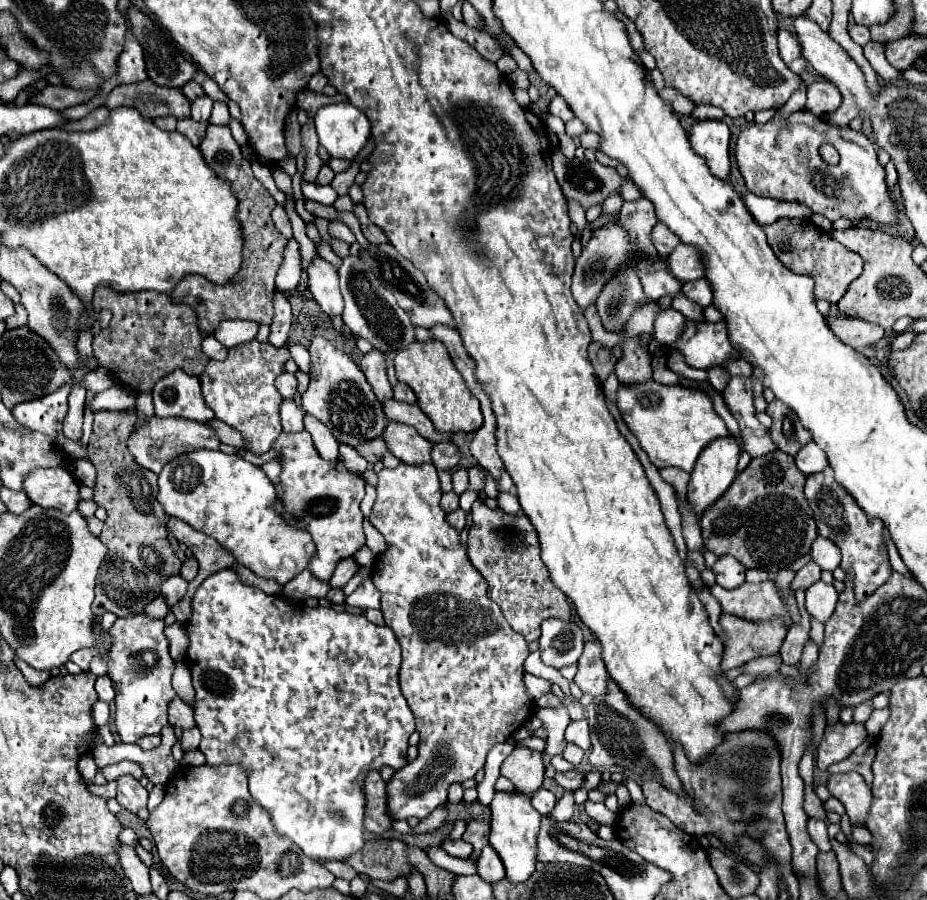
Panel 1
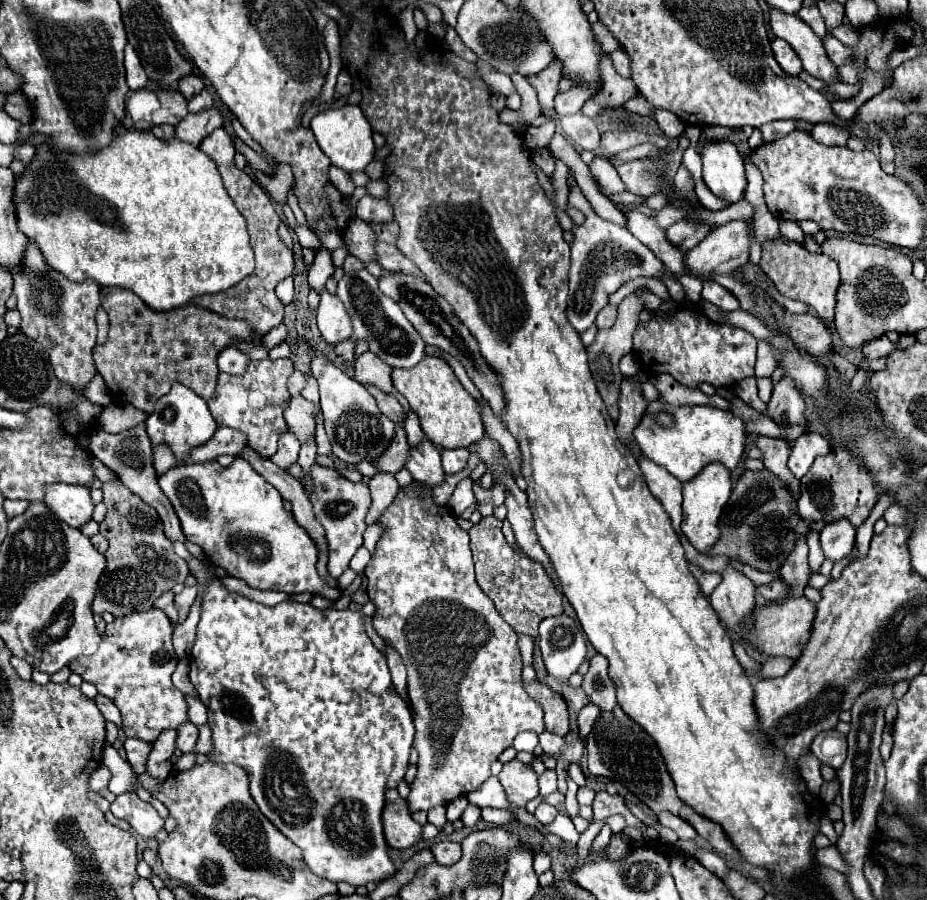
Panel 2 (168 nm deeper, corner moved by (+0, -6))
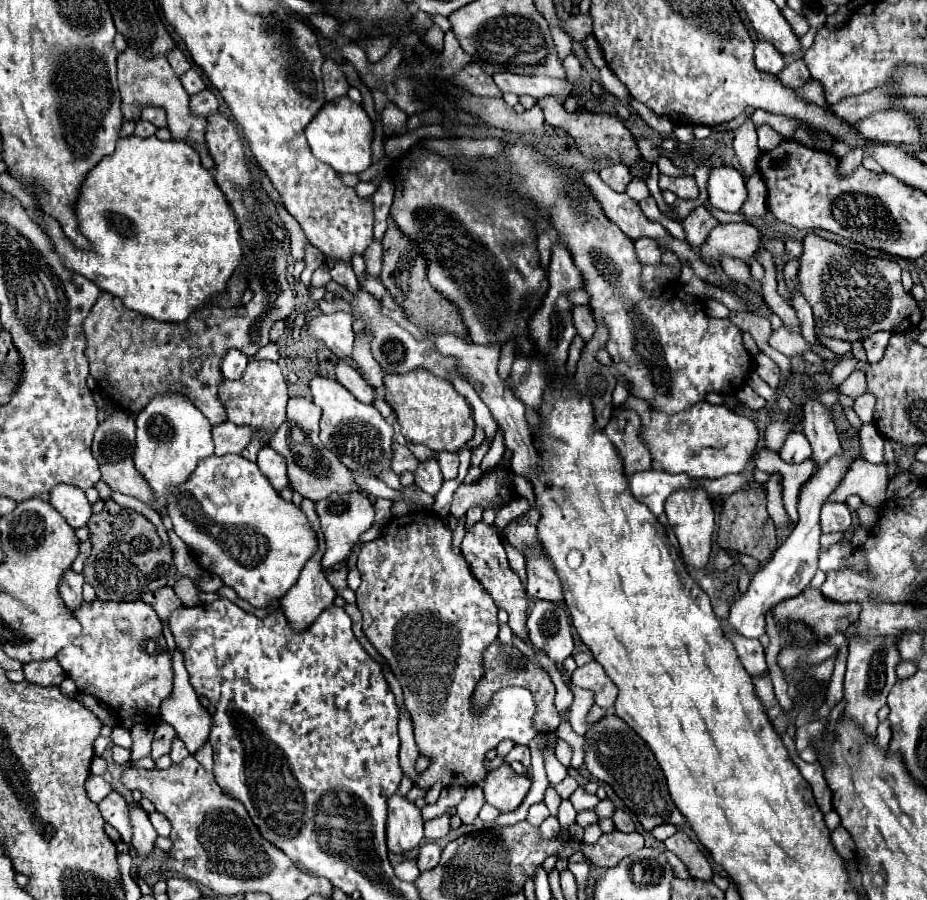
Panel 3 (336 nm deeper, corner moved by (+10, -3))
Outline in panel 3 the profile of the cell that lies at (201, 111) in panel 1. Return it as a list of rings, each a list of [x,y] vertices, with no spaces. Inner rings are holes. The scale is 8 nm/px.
[[[195,69],[187,71],[187,77],[181,77],[181,83],[183,83],[183,87],[185,87],[185,91],[187,91],[189,95],[197,95],[197,93],[201,93],[201,91],[207,89],[203,77],[201,77]]]

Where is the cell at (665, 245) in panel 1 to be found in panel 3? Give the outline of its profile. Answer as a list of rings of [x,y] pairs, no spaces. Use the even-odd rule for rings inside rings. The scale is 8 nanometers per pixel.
[[[701,205],[681,225],[685,229],[685,241],[693,247],[699,247],[705,241],[709,229],[717,225],[717,219]]]

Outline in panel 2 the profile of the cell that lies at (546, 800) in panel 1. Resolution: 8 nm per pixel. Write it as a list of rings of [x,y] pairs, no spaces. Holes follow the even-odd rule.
[[[539,804],[537,810],[535,810],[535,818],[541,822],[541,824],[551,824],[557,816],[557,808],[553,808],[551,804]]]

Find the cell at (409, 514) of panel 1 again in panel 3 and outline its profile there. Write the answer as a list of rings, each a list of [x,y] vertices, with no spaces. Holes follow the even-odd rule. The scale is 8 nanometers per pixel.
[[[419,511],[419,513],[409,513],[405,517],[393,517],[381,531],[383,535],[379,539],[373,539],[369,543],[363,543],[361,545],[361,551],[359,551],[359,557],[357,557],[357,569],[361,571],[361,587],[355,591],[357,593],[357,607],[359,611],[363,613],[363,633],[365,637],[371,641],[371,645],[385,657],[385,661],[389,663],[393,675],[397,677],[397,681],[401,683],[401,689],[403,689],[403,697],[405,697],[405,707],[407,711],[411,713],[411,719],[413,719],[413,725],[415,725],[415,743],[419,747],[419,753],[429,757],[431,763],[429,767],[419,773],[419,779],[417,779],[417,787],[419,789],[429,789],[431,785],[435,785],[437,781],[443,781],[445,785],[463,785],[463,787],[471,787],[471,785],[481,785],[483,779],[487,777],[485,773],[485,755],[487,751],[495,749],[503,739],[513,739],[515,743],[519,745],[529,745],[529,741],[535,737],[535,725],[533,725],[533,715],[535,715],[535,701],[533,701],[533,695],[531,691],[523,689],[523,687],[505,687],[505,689],[499,689],[491,701],[483,707],[483,711],[475,711],[473,709],[473,693],[475,693],[475,687],[477,683],[483,679],[483,651],[497,639],[499,635],[499,623],[497,623],[497,607],[495,603],[491,601],[491,597],[485,593],[483,585],[473,577],[469,565],[465,563],[463,555],[459,549],[453,547],[453,533],[443,525],[443,521],[433,513],[433,511]]]

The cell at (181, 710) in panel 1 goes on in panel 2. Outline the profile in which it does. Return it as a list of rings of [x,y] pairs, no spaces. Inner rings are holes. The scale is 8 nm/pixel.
[[[187,722],[187,724],[183,724],[179,730],[177,730],[177,748],[183,752],[183,754],[189,754],[189,752],[193,752],[195,750],[195,742],[197,742],[197,728],[195,728],[195,724],[191,724],[191,722]]]

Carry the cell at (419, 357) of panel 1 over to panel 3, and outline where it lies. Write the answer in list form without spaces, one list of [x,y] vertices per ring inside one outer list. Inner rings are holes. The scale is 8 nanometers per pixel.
[[[415,369],[403,375],[385,375],[385,401],[393,407],[399,423],[401,423],[401,433],[405,435],[405,439],[413,441],[413,443],[423,443],[433,451],[459,451],[461,445],[465,445],[471,437],[473,437],[473,429],[475,429],[475,421],[473,421],[473,411],[467,403],[467,399],[463,395],[459,395],[451,383],[447,383],[447,379],[433,375],[427,369]]]

